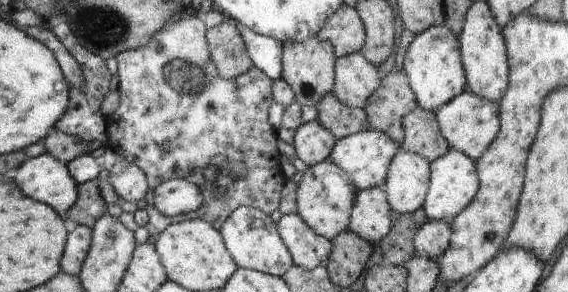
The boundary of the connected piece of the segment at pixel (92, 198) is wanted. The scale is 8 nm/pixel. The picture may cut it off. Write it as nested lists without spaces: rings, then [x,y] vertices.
[[[94,181],[82,182],[80,186],[80,197],[77,203],[66,213],[61,215],[65,221],[70,221],[71,226],[86,226],[92,229],[107,212],[107,204],[100,196],[99,185]]]

